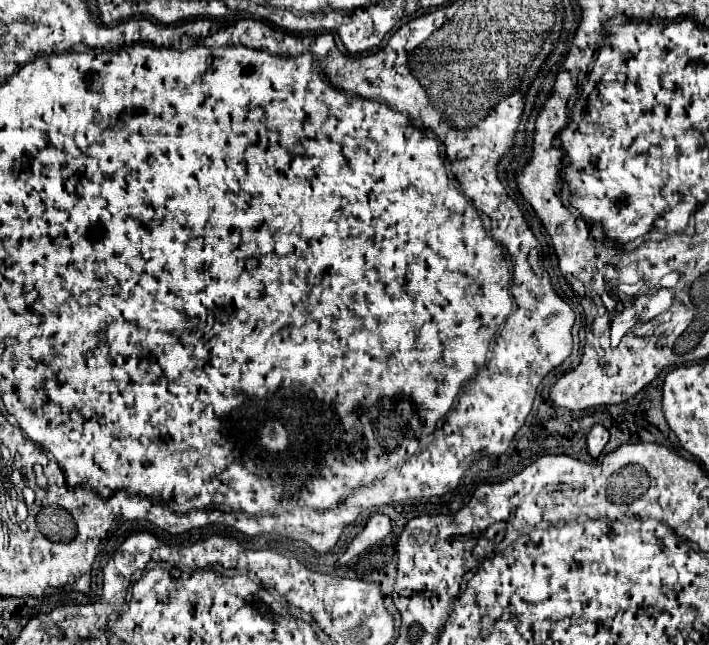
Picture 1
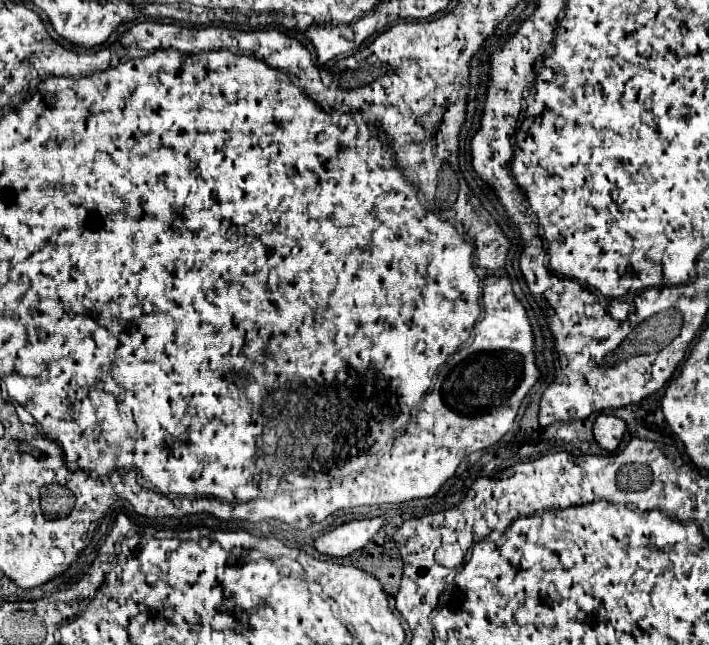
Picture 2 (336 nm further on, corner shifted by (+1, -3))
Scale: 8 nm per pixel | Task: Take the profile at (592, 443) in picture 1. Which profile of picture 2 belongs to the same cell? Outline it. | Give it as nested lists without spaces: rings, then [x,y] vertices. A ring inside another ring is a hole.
[[[600,415],[594,423],[594,437],[606,451],[614,451],[626,433],[626,423],[614,415]]]

